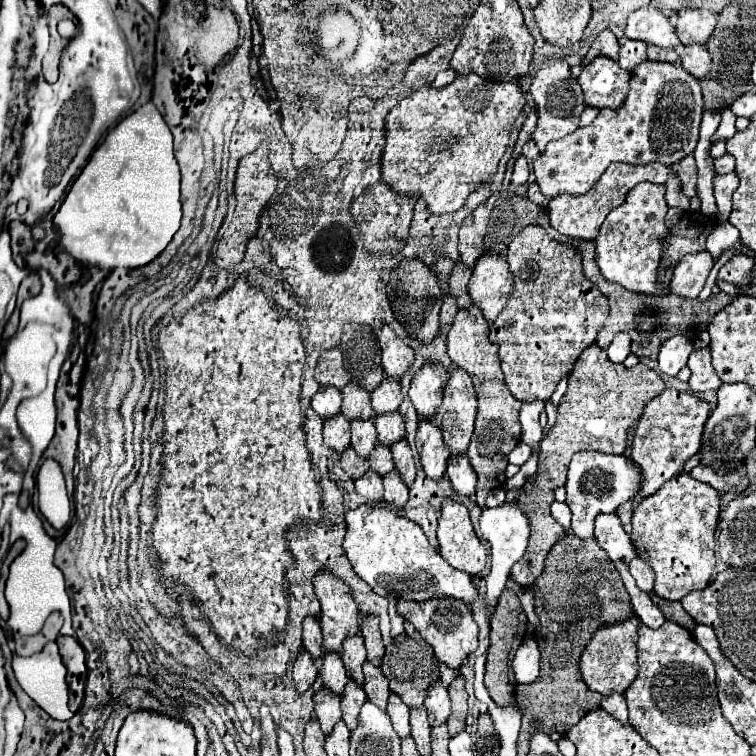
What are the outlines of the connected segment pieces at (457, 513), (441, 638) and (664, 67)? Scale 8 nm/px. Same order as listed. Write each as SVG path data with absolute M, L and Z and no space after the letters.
M451 499L443 501L439 513L437 539L439 553L445 561L449 561L449 565L469 575L479 575L483 571L487 549L477 539L463 503L455 503Z
M447 597L447 599L429 599L425 603L411 603L411 601L403 601L401 599L397 603L397 611L433 647L435 657L441 663L449 665L451 669L459 669L461 663L463 663L463 659L477 649L479 629L477 629L477 623L473 621L473 615L471 615L469 605L465 605L463 601L457 601L457 599L449 599Z
M645 61L631 73L631 89L625 99L625 105L621 105L617 111L603 109L599 111L597 119L587 125L579 127L571 135L551 141L547 149L535 159L533 173L541 187L541 193L547 197L557 195L581 195L587 193L601 177L601 173L611 163L631 163L631 165L647 165L647 163L665 163L675 165L679 159L689 155L699 139L699 123L703 113L703 97L699 81L693 79L683 67L675 67L671 63L659 63L659 61Z

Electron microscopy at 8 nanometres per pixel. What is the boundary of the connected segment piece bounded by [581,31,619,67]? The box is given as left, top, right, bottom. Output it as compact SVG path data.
M603 31L595 41L593 41L593 45L591 45L591 49L589 49L589 53L585 55L585 59L583 59L583 67L589 63L589 61L593 61L595 57L599 57L599 55L605 55L605 57L609 57L609 59L617 59L617 53L619 53L619 41L617 41L617 37L611 33L611 31Z

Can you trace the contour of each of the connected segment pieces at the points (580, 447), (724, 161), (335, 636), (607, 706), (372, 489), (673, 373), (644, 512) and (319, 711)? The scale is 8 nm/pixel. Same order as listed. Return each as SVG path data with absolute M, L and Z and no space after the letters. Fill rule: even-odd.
M595 343L589 345L577 359L569 373L567 393L561 397L557 407L557 421L541 441L539 469L521 487L519 505L531 519L531 537L525 557L511 569L515 581L523 587L531 587L545 567L545 557L551 547L561 541L567 531L553 519L549 507L555 501L555 489L565 485L567 467L577 451L601 451L601 453L623 453L627 449L629 427L641 417L641 411L649 399L661 395L665 389L663 379L649 369L645 363L625 367L623 363L609 361L607 353Z
M729 153L719 157L719 159L715 159L715 171L717 173L731 173L731 171L735 171L735 159Z
M319 571L313 577L313 587L321 601L319 623L323 629L323 651L341 653L345 635L355 635L359 631L359 609L349 587L329 571Z
M623 695L603 697L601 707L603 707L609 715L613 715L617 721L629 725L629 719L627 719L627 703L625 703L625 697L623 697Z
M367 471L361 479L355 481L355 489L359 495L367 497L369 501L379 503L383 499L383 485L381 485L381 475Z
M683 335L667 339L659 349L659 357L657 357L659 369L669 377L677 377L677 373L687 365L687 357L691 355L691 351L693 351L691 339Z
M683 473L669 479L655 495L641 499L633 509L633 535L631 541L641 559L647 559L655 571L655 593L669 601L681 601L687 593L703 589L715 573L715 529L721 511L719 493L691 475Z
M321 687L315 695L313 695L313 701L315 701L315 715L319 719L319 725L321 725L321 731L325 735L329 735L335 727L335 723L341 721L341 707L339 707L339 697L333 695L331 691L327 691L325 687Z

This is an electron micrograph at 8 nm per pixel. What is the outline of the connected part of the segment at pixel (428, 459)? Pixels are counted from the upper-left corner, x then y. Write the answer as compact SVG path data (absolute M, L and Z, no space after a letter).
M421 419L417 437L415 437L415 445L417 445L419 457L421 457L425 475L429 479L443 479L451 453L443 443L441 431L433 425L431 419Z

